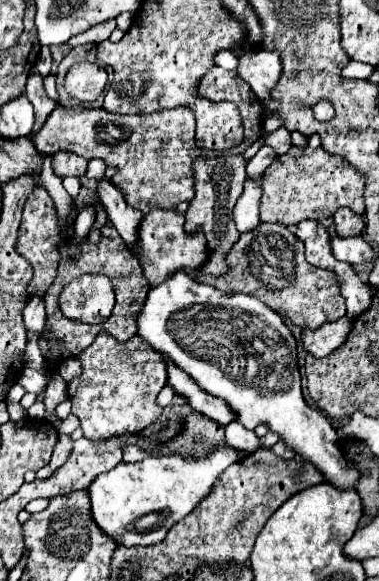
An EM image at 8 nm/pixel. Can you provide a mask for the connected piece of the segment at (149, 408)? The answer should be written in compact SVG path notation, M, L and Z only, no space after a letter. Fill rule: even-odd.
M101 331L95 341L77 355L77 359L83 363L83 371L79 373L79 377L67 383L67 391L73 403L73 413L79 417L81 429L87 439L109 439L111 435L143 431L161 415L163 407L157 403L157 395L167 385L167 363L157 351L147 347L147 343L139 335L135 335L127 343L119 343L113 335Z

